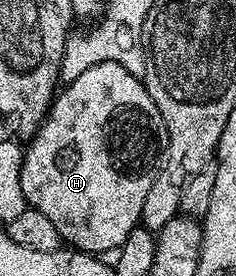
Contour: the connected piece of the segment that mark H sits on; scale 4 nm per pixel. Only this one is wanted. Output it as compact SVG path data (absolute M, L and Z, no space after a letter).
M104 61L84 69L74 79L65 84L66 88L57 92L56 98L50 105L50 112L46 114L46 120L34 134L34 138L25 144L22 157L22 168L20 169L20 189L24 189L24 197L31 208L44 213L52 225L56 227L57 233L63 244L71 248L85 251L87 253L102 253L98 251L117 252L122 242L132 233L134 227L139 226L144 209L144 197L148 197L148 189L152 189L152 181L156 181L160 160L164 155L164 144L166 141L166 126L162 120L160 109L156 109L156 101L148 93L145 82L139 76L128 73L124 65Z

